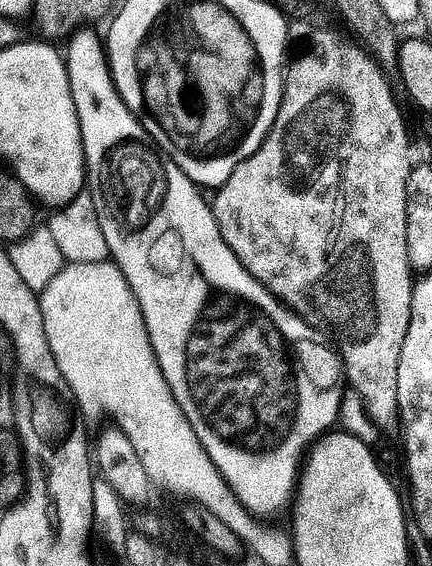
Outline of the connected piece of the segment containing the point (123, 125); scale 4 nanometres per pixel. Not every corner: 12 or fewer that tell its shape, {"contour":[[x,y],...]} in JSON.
{"contour":[[70,37],[64,59],[86,170],[146,127],[110,77],[103,37]]}

